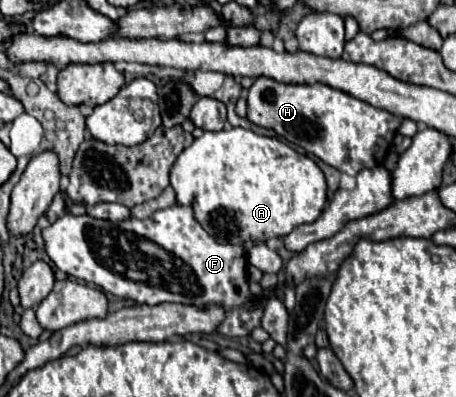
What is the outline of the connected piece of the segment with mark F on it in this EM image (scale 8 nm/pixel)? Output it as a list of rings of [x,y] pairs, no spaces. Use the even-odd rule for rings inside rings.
[[[173,204],[147,220],[95,220],[65,214],[43,230],[45,250],[59,270],[137,304],[181,302],[189,306],[223,306],[225,320],[217,332],[239,338],[261,326],[265,302],[249,290],[247,254],[241,244],[219,244],[193,218],[193,206]]]

